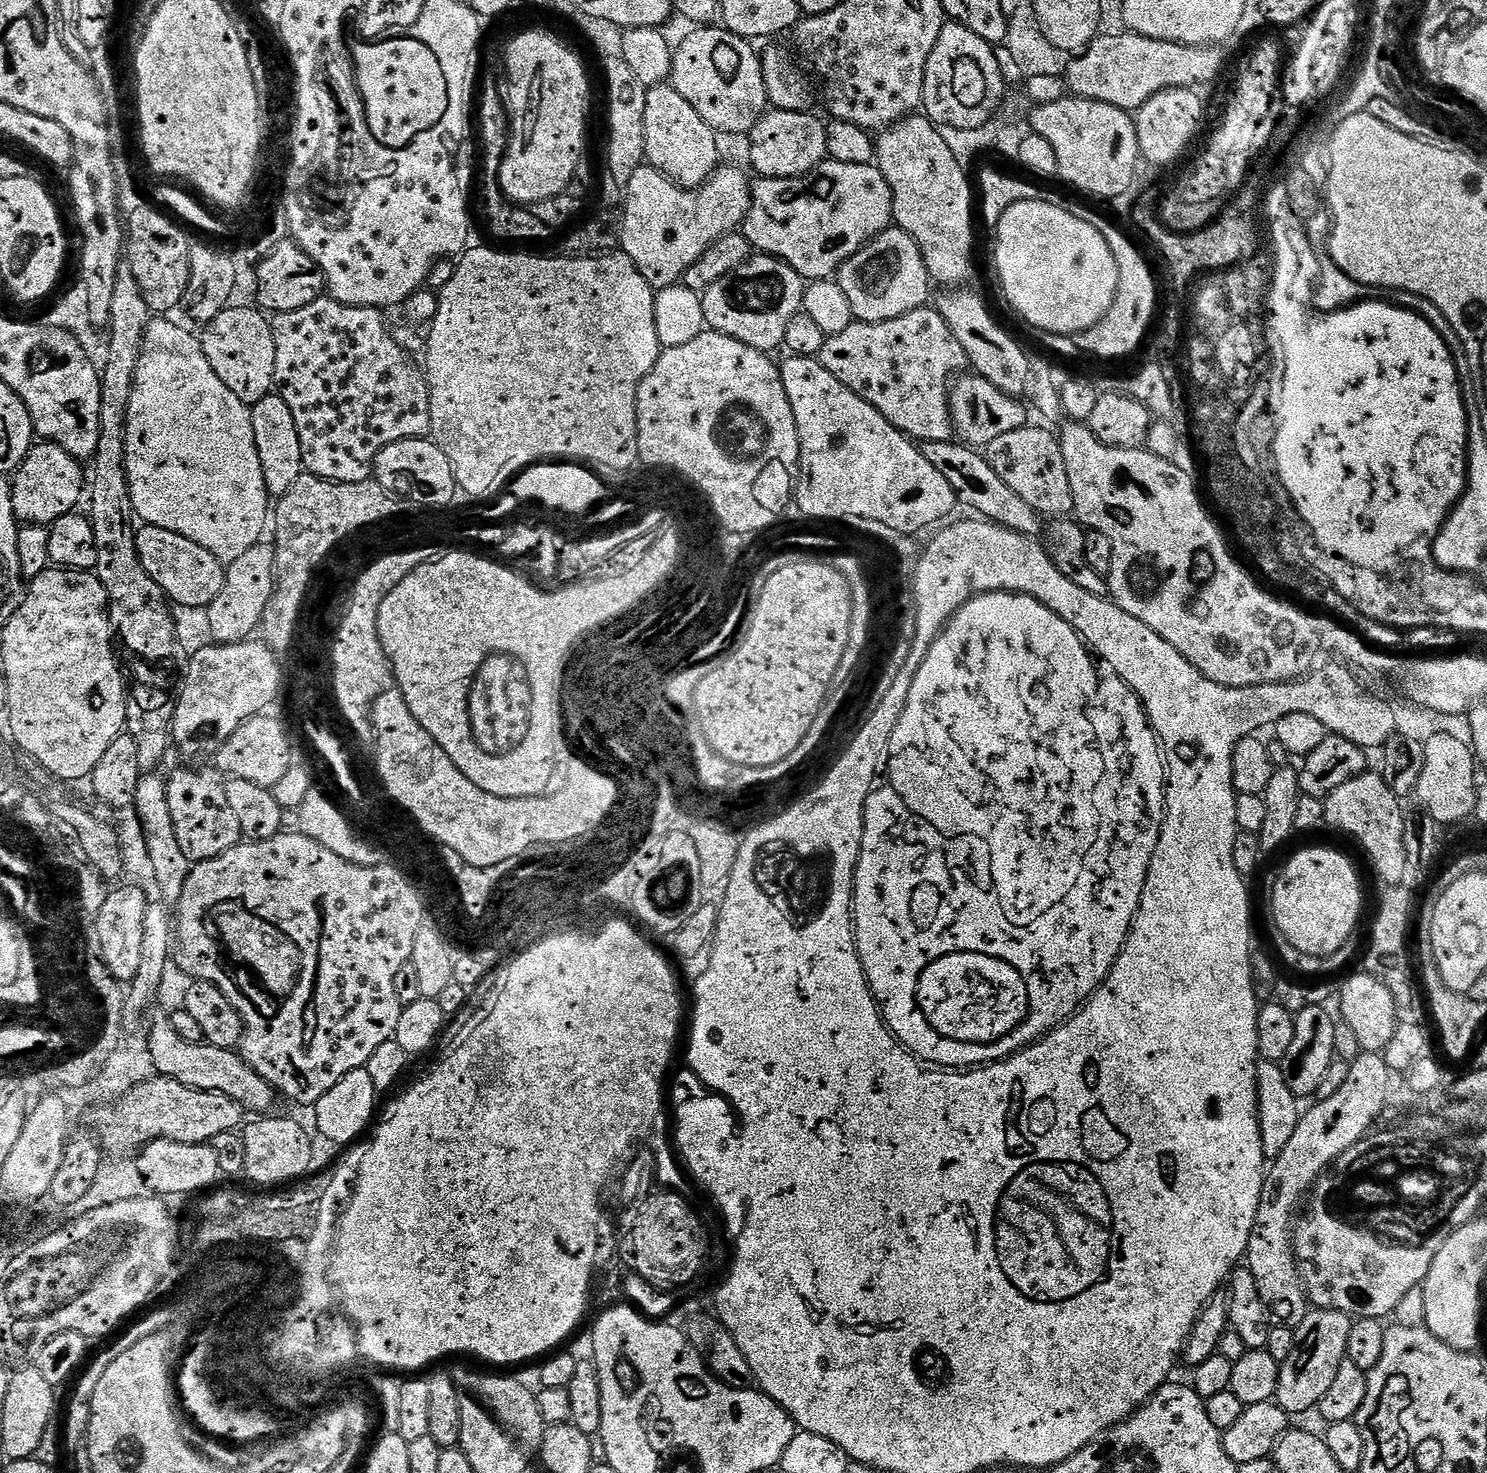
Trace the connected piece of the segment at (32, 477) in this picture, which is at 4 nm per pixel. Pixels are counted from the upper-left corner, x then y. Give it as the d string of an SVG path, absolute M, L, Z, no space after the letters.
M36 442L33 443L31 450L26 454L26 458L18 465L16 471L11 473L10 483L12 485L12 501L14 502L14 514L16 515L17 521L23 522L24 524L42 524L50 526L58 518L62 518L62 514L70 514L71 512L77 511L81 507L80 499L82 501L86 496L86 472L82 469L81 461L77 460L75 456L71 456L58 444L51 444L49 442Z

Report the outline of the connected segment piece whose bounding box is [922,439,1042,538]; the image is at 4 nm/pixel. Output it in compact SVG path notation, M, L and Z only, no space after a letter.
M955 439L946 442L923 442L922 451L926 462L934 462L935 468L942 473L942 478L950 482L950 486L956 491L956 499L961 505L973 508L977 517L990 520L994 524L1001 524L1003 528L1014 530L1023 536L1039 537L1042 517L1034 510L1034 506L1022 499L998 474L994 474L990 462L985 458L983 451L969 446Z

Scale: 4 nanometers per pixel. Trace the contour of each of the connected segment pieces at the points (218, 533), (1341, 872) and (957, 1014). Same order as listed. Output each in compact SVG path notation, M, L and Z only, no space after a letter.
M152 318L145 330L143 351L140 353L140 361L137 362L137 370L133 376L133 388L129 398L128 413L125 414L125 468L126 478L129 480L130 498L133 500L133 510L135 515L139 517L144 524L153 524L154 526L162 526L162 530L174 530L174 534L182 534L182 538L190 538L190 542L198 542L198 546L206 546L206 550L210 550L210 554L214 554L225 566L232 564L234 558L242 558L242 554L246 554L246 550L250 550L250 546L261 543L264 527L270 524L270 497L266 490L266 478L262 478L262 462L258 462L258 446L254 446L254 422L252 421L252 409L249 405L242 402L242 398L238 398L238 394L234 394L234 390L230 390L230 386L226 386L226 382L222 382L222 378L218 378L218 374L214 374L214 366L210 366L210 362L204 353L204 347L200 345L199 339L194 335L191 336L184 328L179 328L172 321L172 318Z
M1308 848L1305 852L1294 853L1272 888L1272 916L1276 919L1276 928L1284 935L1283 939L1290 946L1302 950L1302 954L1334 954L1334 950L1353 939L1352 931L1360 920L1360 907L1363 904L1360 876L1356 873L1355 866L1342 853L1335 852L1332 848Z
M934 956L916 976L912 1004L936 1036L956 1044L990 1048L1020 1030L1026 994L1020 976L1000 962L982 956Z

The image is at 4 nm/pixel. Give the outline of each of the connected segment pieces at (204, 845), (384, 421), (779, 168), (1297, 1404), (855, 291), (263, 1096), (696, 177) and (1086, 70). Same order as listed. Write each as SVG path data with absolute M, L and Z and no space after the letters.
M215 767L180 768L167 777L166 791L174 834L178 834L178 846L182 846L182 854L186 854L189 862L213 860L241 843L238 818L226 798L221 773Z
M330 294L318 296L309 305L301 306L296 310L277 312L271 317L272 333L274 334L274 370L275 391L290 406L290 414L294 414L294 422L298 426L298 442L302 442L302 462L307 475L317 476L330 482L366 482L373 479L376 459L386 446L399 440L422 440L432 435L430 422L430 398L428 397L427 375L404 353L404 348L392 337L388 324L384 321L385 313L378 308L354 306L338 302Z
M773 107L760 117L760 121L747 133L748 160L752 163L751 171L757 177L794 178L806 176L813 172L819 164L824 163L828 151L826 150L826 124L819 120L811 111L791 113Z
M1312 1308L1294 1329L1294 1350L1290 1350L1290 1358L1280 1365L1280 1381L1275 1399L1284 1412L1308 1412L1320 1405L1322 1394L1326 1394L1327 1388L1332 1385L1338 1375L1338 1366L1342 1366L1346 1358L1346 1342L1350 1342L1352 1322L1353 1317L1346 1312Z
M895 226L882 230L850 258L846 258L834 279L842 286L850 302L850 310L854 310L856 320L861 324L902 318L902 314L910 314L910 310L918 310L929 303L930 277L922 250L918 250L918 242L914 242L906 230Z
M167 1015L154 1017L148 1032L152 1037L152 1051L159 1065L159 1075L169 1076L182 1082L182 1086L190 1086L203 1092L226 1094L226 1098L238 1102L249 1113L256 1112L252 1114L264 1114L269 1111L267 1108L272 1104L274 1089L265 1082L262 1074L258 1074L246 1063L239 1051L219 1048L207 1042L186 1042L186 1038L182 1038L182 1034L174 1030Z
M671 83L655 84L648 89L646 94L646 150L645 161L651 167L656 168L663 176L668 176L675 184L681 184L684 188L700 188L711 178L716 171L720 160L720 144L718 133L704 121L702 114L678 94L678 90Z
M1137 32L1097 35L1087 48L1071 57L1066 88L1073 96L1106 102L1132 114L1162 90L1196 88L1214 79L1220 72L1220 51L1216 46L1162 42L1158 38L1140 36Z

